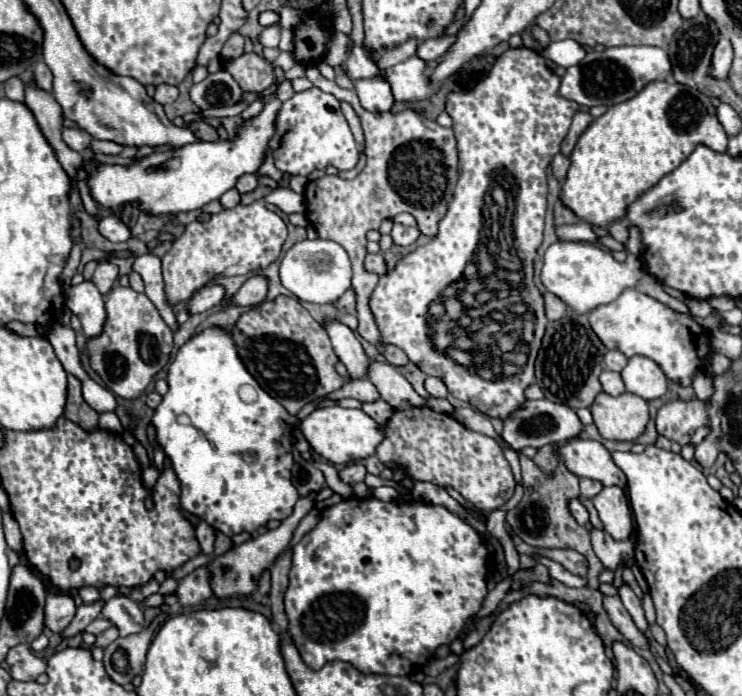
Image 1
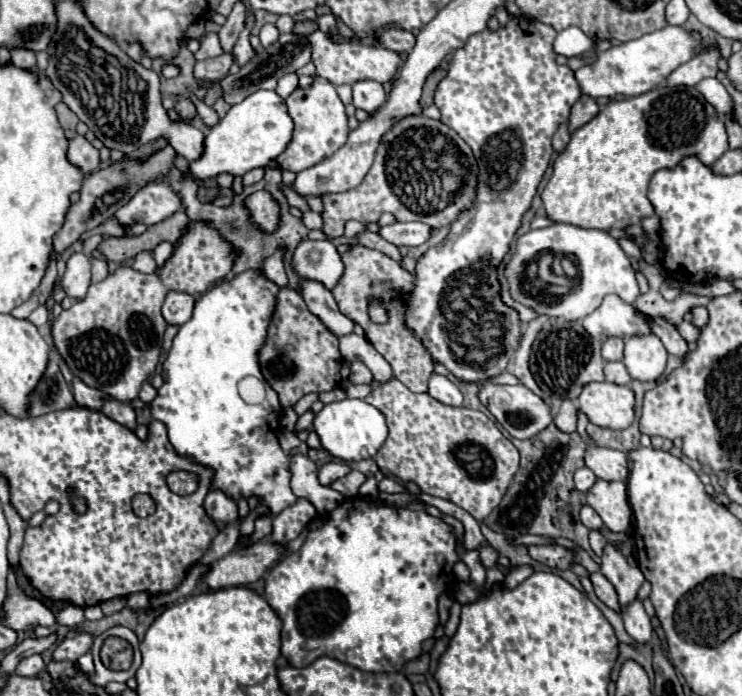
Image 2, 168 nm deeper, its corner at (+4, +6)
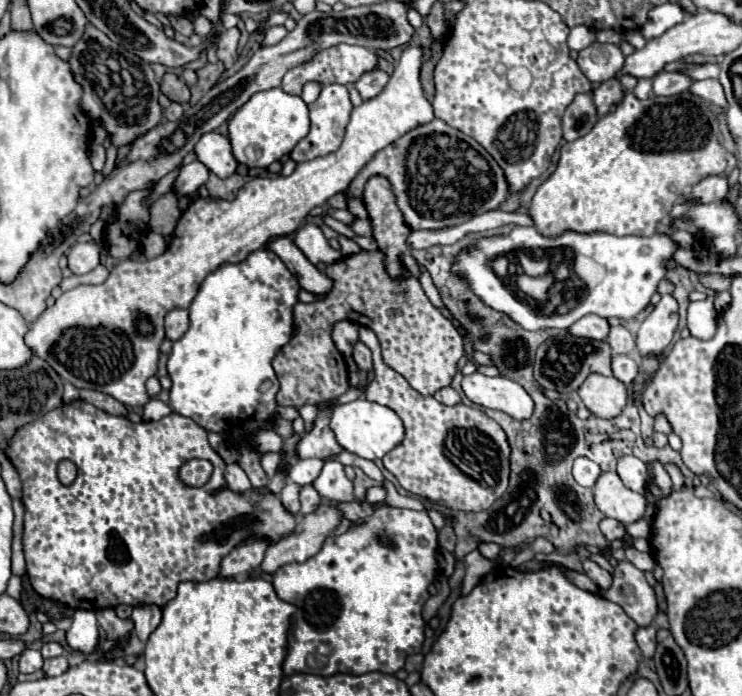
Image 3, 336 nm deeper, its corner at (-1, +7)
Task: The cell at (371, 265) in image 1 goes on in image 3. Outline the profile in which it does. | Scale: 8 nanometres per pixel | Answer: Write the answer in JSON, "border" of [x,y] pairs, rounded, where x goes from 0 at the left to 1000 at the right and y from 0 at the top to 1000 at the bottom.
{"border":[[[487,359],[484,365],[465,368],[442,381],[439,395],[449,402],[449,417],[435,431],[398,437],[395,466],[400,477],[368,514],[368,532],[379,552],[373,563],[376,583],[406,586],[408,580],[433,580],[470,560],[470,529],[465,511],[446,489],[446,471],[457,460],[492,466],[492,454],[481,451],[478,443],[495,443],[495,460],[511,460],[508,486],[513,491],[516,520],[538,534],[565,566],[578,569],[608,552],[616,520],[627,509],[621,480],[611,463],[578,434],[565,402],[551,388],[543,388],[538,399],[527,402],[516,385],[516,362]]]}

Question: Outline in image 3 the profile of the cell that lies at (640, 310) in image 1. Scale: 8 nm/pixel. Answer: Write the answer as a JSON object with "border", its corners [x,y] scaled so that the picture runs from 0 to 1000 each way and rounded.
{"border":[[[786,454],[783,460],[778,460],[767,477],[778,486],[796,486],[796,489],[815,489],[821,480],[821,463],[813,460],[813,454]]]}

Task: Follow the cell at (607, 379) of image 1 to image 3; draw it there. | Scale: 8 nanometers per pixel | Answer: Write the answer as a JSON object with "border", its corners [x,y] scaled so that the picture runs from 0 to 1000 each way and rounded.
{"border":[[[826,511],[826,540],[840,552],[850,552],[861,537],[861,526],[850,511]]]}

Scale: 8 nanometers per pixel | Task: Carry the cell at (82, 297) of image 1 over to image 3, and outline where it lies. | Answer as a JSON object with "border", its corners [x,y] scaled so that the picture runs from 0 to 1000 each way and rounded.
{"border":[[[104,348],[93,359],[93,388],[104,397],[123,391],[133,382],[133,353],[131,348]]]}

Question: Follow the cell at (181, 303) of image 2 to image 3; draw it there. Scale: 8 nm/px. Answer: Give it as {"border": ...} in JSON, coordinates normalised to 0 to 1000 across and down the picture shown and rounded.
{"border":[[[233,443],[222,454],[222,480],[228,489],[241,489],[255,471],[255,448],[249,443]]]}

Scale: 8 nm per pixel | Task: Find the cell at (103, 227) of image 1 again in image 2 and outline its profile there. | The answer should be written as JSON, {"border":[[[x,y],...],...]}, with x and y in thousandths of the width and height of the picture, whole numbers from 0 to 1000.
{"border":[[[216,260],[216,263],[202,263],[194,272],[189,272],[175,286],[175,292],[159,300],[154,312],[159,312],[164,323],[175,323],[181,318],[194,320],[194,323],[208,323],[208,320],[221,318],[232,306],[237,306],[243,297],[245,292],[243,292],[240,277],[224,260]]]}

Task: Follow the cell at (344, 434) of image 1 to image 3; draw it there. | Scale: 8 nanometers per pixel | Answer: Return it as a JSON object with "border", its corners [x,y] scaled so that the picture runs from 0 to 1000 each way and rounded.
{"border":[[[481,572],[470,580],[451,583],[443,612],[451,624],[451,632],[457,635],[457,641],[462,647],[476,649],[476,652],[495,658],[495,661],[516,658],[524,647],[530,647],[543,632],[543,621],[546,621],[543,606],[538,603],[538,598],[527,586],[513,583],[508,578],[497,578],[492,572]]]}

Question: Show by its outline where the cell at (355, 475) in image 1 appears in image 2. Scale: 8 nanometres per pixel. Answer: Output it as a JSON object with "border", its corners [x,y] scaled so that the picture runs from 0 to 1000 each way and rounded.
{"border":[[[447,662],[447,665],[439,665],[437,671],[431,671],[431,677],[429,677],[429,691],[431,691],[434,697],[445,697],[445,694],[450,694],[453,688],[464,685],[469,677],[472,677],[472,671],[461,668],[461,665],[456,665],[456,662]]]}

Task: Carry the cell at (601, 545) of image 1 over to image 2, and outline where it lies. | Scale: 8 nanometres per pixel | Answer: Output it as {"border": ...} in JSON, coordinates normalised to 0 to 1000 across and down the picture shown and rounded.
{"border":[[[817,783],[814,789],[811,823],[827,841],[836,875],[846,872],[860,858],[860,846],[868,838],[868,826],[860,815],[849,815],[844,800],[836,792],[830,792],[825,783]]]}

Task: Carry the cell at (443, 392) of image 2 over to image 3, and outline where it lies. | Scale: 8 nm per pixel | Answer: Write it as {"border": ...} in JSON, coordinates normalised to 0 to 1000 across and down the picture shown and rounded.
{"border":[[[611,555],[594,557],[592,563],[586,563],[586,572],[589,572],[594,580],[602,580],[602,583],[611,583],[611,580],[619,580],[619,578],[621,578],[621,569],[619,569],[619,563],[616,563]]]}

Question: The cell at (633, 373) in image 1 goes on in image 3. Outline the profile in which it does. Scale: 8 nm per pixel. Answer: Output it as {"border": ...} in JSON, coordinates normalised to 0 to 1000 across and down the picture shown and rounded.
{"border":[[[904,422],[891,425],[891,431],[883,437],[883,445],[864,463],[856,494],[864,514],[872,511],[888,511],[896,506],[896,500],[904,494],[910,471],[912,471],[912,434]]]}

